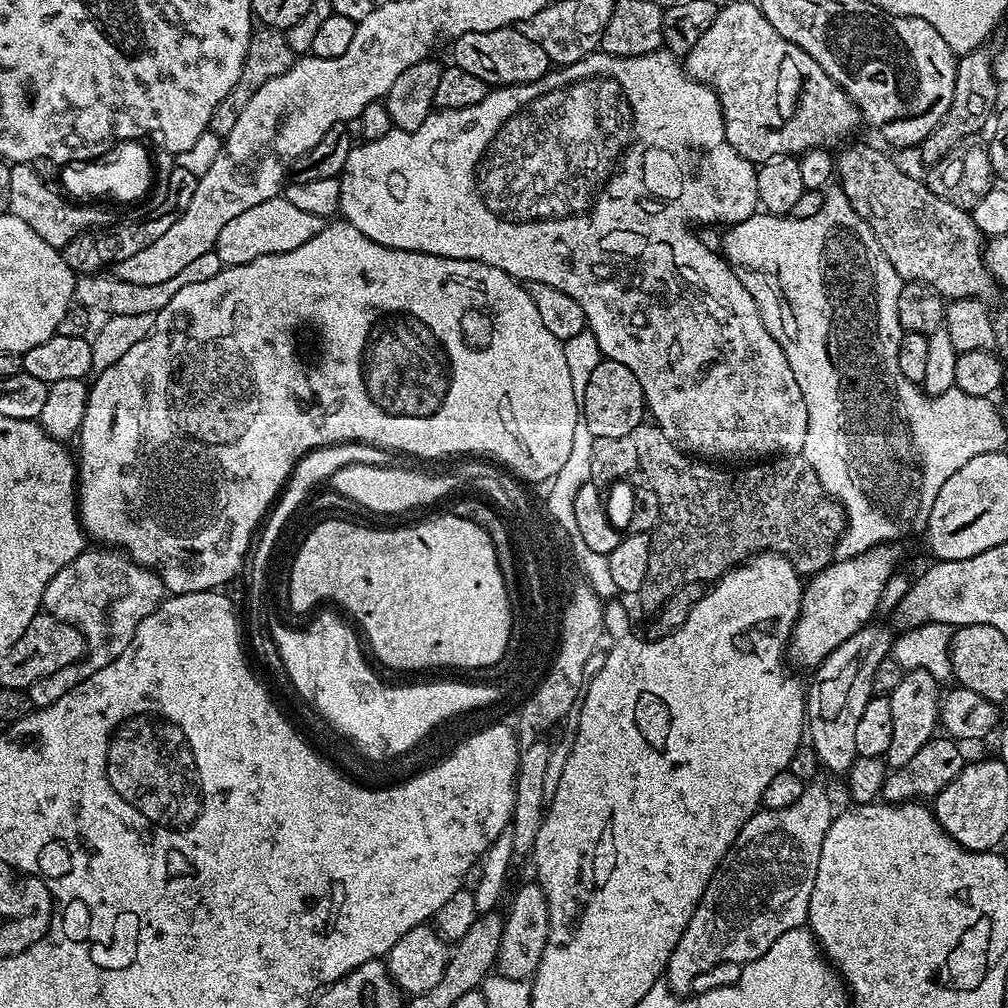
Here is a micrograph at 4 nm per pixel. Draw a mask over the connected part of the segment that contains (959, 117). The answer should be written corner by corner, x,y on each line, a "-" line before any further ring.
984,46
975,48
974,51
963,53
957,59
956,85
950,110
946,110
942,122
938,122
938,126
934,126
934,130
930,130
930,134
918,146
918,152
925,160
925,165
937,164
947,152
975,137
972,136
975,132
982,131
984,127
985,131
989,127
997,111
996,99
999,98
1002,88
997,81
995,70
992,69
993,53
987,52
986,49

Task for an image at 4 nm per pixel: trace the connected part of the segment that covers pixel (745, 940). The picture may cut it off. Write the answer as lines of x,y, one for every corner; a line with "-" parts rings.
820,782
809,783
802,798
798,798
794,806
786,806
786,810
777,812
757,810
749,818
731,850
724,855
720,869
706,886
678,946
670,954
666,983
673,992
691,993
692,983
699,976
714,971
719,964
743,966
749,960
756,960
766,954
766,950
770,950
770,946
774,946
774,942
778,942
786,930
805,927
810,910
810,894
814,894
814,882
818,874
818,858
822,858
822,842
833,819
832,800

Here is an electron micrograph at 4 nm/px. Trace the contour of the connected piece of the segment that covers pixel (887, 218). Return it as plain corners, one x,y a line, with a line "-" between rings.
851,144
839,149
835,171
840,176
856,176
851,195
868,207
868,224
901,281
921,280
952,300
979,297
984,294
980,292
993,286
993,276
984,264
982,233
971,215
938,198
923,179
915,180
903,172
886,153
868,144

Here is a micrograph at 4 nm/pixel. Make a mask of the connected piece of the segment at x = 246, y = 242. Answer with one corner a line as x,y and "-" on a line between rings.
283,198
258,202
258,206
250,206
250,210
245,210
238,214
238,218
230,218
230,222
226,222
222,234
218,234
214,251
218,254
221,265
249,264
259,256
289,252
302,246
321,227
318,217
314,214
302,214
302,210
290,206

